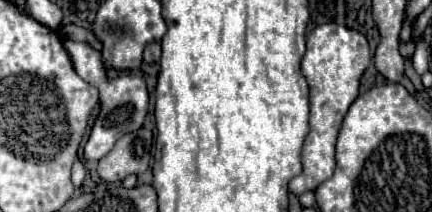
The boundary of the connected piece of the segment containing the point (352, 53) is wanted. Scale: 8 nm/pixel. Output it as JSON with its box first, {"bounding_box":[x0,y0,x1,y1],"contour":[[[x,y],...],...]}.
{"bounding_box":[289,23,371,195],"contour":[[[327,23],[319,25],[307,37],[307,51],[301,59],[301,73],[309,85],[309,103],[311,131],[303,143],[303,175],[291,179],[289,191],[293,195],[301,195],[307,191],[315,191],[323,181],[333,175],[335,169],[335,141],[339,135],[339,127],[351,103],[359,95],[359,79],[363,71],[371,63],[371,51],[367,39],[353,29]]]}

